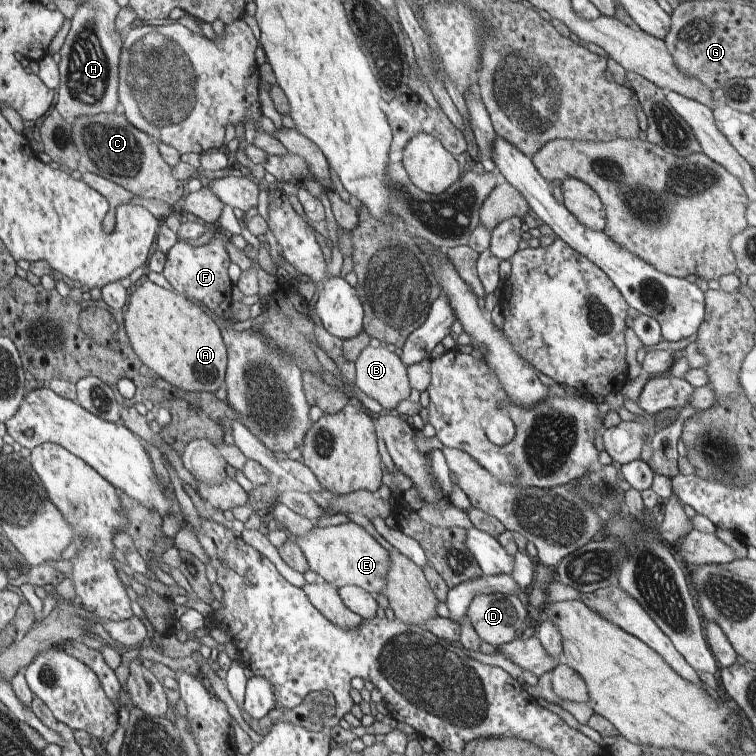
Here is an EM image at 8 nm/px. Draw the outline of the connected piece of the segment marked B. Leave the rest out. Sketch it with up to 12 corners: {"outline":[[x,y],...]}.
{"outline":[[369,345],[354,382],[389,412],[410,397],[404,360]]}

